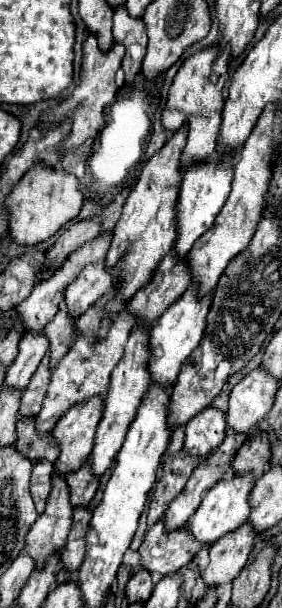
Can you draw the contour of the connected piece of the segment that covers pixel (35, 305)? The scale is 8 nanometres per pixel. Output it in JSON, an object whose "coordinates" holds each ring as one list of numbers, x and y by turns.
{"coordinates":[[103,231,103,233,97,235,95,239,87,241,83,247,75,249,75,251,65,259,65,263,63,263,49,279,45,279,43,283,37,283,37,285,33,287,31,295,29,295,23,303,19,303,19,307,17,307,17,311,19,311,19,315,21,315,21,319,23,319,25,327,27,327,27,331,31,331,31,333,41,331,41,329,57,315,59,303,63,301,63,291,69,287,69,283,75,281,75,275,79,275,79,271,81,271,87,263,103,261,103,259,107,257,107,247,109,247,109,245,111,245,111,231]]}

